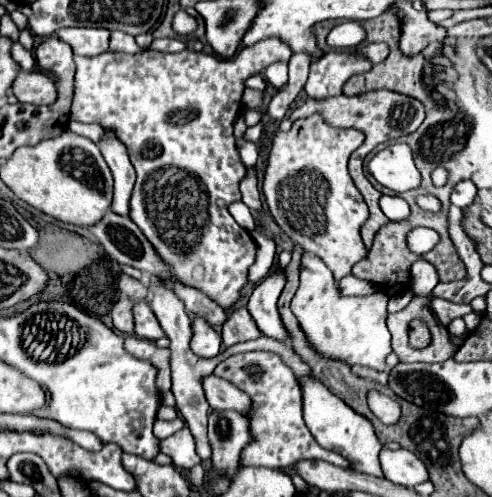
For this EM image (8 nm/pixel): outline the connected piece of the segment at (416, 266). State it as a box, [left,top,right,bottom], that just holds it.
[412,260,438,296]

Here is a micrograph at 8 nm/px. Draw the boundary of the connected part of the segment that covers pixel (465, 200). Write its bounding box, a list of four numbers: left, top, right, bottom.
[450,180,476,208]

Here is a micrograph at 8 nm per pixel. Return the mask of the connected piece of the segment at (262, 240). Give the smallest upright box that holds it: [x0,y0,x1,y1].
[248,230,276,284]

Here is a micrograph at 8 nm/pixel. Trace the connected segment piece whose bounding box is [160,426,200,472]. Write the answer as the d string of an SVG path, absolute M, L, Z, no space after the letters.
M184 426L180 432L176 432L174 436L170 436L168 440L160 442L160 452L168 454L172 458L172 462L176 466L180 466L182 470L190 470L194 464L200 462L200 458L196 456L194 450L194 440L190 434L190 428Z

